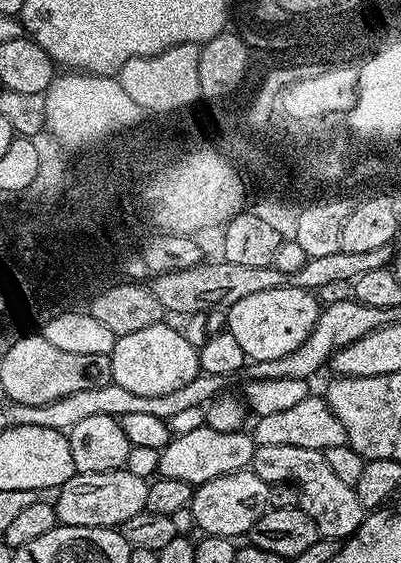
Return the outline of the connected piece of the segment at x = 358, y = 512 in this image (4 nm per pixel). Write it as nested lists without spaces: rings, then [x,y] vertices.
[[[259,445],[250,463],[251,470],[267,484],[291,483],[298,488],[298,506],[316,522],[322,538],[343,541],[354,534],[361,527],[367,511],[359,501],[356,488],[347,486],[337,476],[329,465],[324,452],[315,449],[300,448],[295,445]]]

